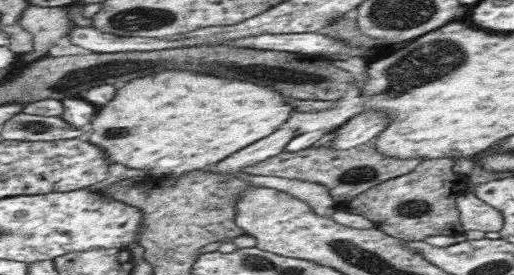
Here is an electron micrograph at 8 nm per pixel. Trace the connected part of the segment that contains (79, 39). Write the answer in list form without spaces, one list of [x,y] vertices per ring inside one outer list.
[[[71,25],[68,40],[93,53],[123,53],[128,51],[159,51],[157,38],[119,37],[95,27]]]

